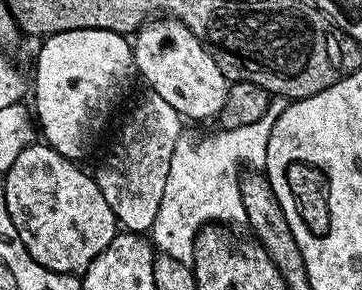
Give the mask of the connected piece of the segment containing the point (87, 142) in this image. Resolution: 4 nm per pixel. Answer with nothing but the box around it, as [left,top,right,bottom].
[33,30,136,160]

